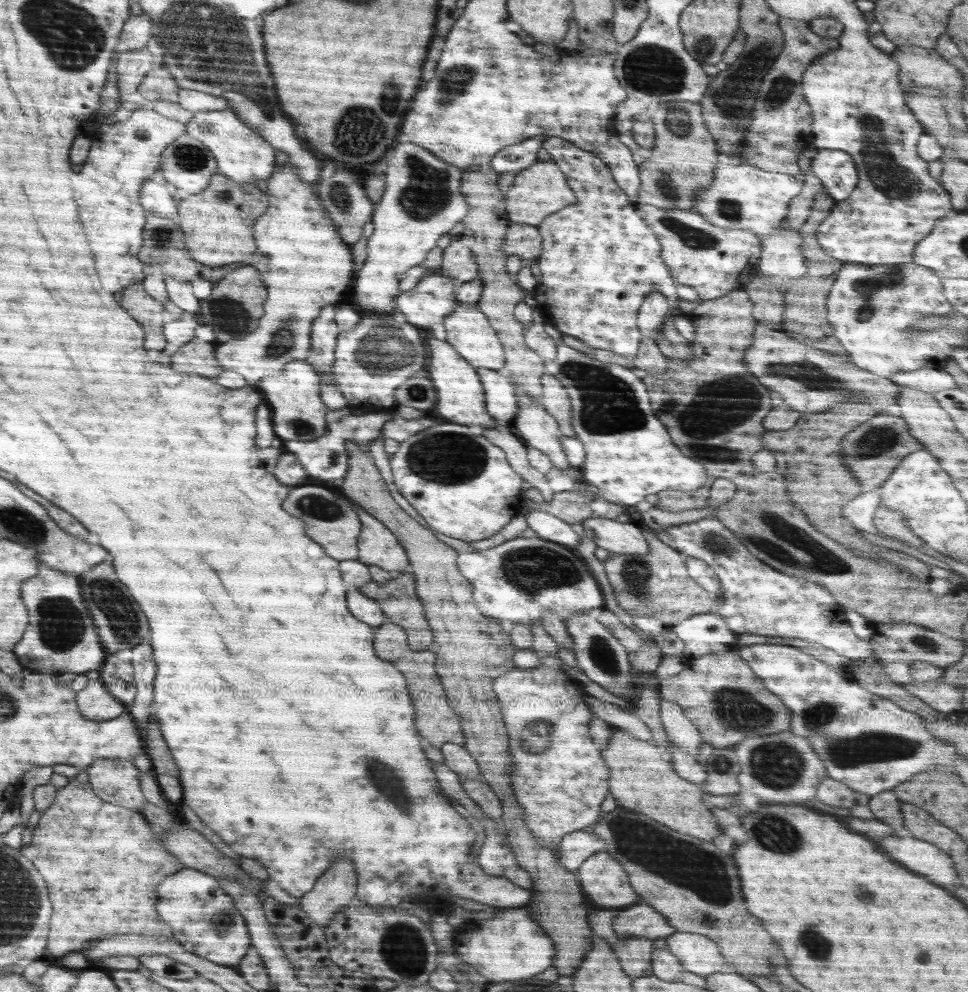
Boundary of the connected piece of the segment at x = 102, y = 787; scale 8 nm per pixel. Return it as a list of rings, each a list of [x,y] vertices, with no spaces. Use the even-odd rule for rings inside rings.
[[[104,758],[87,767],[93,791],[110,804],[142,811],[147,798],[139,770],[128,760]]]

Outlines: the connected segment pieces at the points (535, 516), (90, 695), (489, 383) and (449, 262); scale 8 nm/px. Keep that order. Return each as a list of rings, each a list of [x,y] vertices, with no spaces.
[[[544,510],[528,511],[525,516],[527,525],[536,532],[540,538],[566,545],[572,549],[577,548],[580,533],[570,523],[560,520],[557,516]]]
[[[101,679],[89,680],[87,686],[76,692],[79,711],[93,721],[118,718],[128,707],[105,687]]]
[[[478,368],[478,376],[484,386],[486,412],[492,418],[496,418],[496,422],[500,425],[514,418],[514,412],[518,410],[518,400],[512,384],[502,376],[502,372]]]
[[[456,237],[443,250],[443,261],[440,272],[450,278],[458,278],[463,283],[470,282],[478,276],[478,265],[474,260],[474,253],[469,245],[469,238]]]

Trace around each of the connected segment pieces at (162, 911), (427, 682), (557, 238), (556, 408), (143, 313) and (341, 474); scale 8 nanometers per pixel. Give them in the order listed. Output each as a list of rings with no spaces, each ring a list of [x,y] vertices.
[[[185,866],[160,883],[156,896],[156,912],[171,926],[173,938],[186,952],[198,954],[214,964],[238,968],[250,948],[251,936],[232,897],[221,888],[220,880]]]
[[[390,622],[376,627],[374,648],[376,648],[378,658],[392,662],[403,673],[406,679],[406,688],[415,710],[415,725],[422,736],[422,741],[439,747],[445,742],[453,742],[460,746],[465,744],[463,720],[449,705],[443,682],[437,675],[435,653],[432,650],[430,652],[428,650],[422,652],[410,650],[405,630],[401,626]]]
[[[560,137],[547,138],[541,147],[550,154],[550,160],[564,173],[566,182],[577,199],[574,204],[548,215],[537,226],[544,246],[538,260],[542,274],[540,284],[532,290],[531,297],[538,302],[542,318],[552,320],[548,324],[556,326],[560,332],[570,334],[594,348],[606,348],[612,350],[614,354],[618,352],[624,356],[634,356],[638,352],[642,338],[636,326],[636,314],[644,297],[652,291],[660,290],[668,299],[669,310],[676,309],[680,299],[676,290],[677,283],[659,257],[661,251],[659,240],[651,230],[648,230],[646,222],[636,214],[637,204],[628,200],[628,195],[618,188],[605,162]]]
[[[544,374],[542,375],[541,387],[544,408],[558,420],[558,426],[564,436],[574,436],[574,430],[572,430],[572,424],[570,424],[572,403],[568,399],[568,393],[562,383],[558,382],[554,376]]]
[[[142,284],[126,288],[126,292],[122,292],[122,308],[134,312],[134,316],[138,316],[142,324],[146,324],[146,348],[162,350],[166,346],[166,340],[156,338],[162,334],[163,324],[168,320],[168,315],[164,312],[164,305],[144,290]]]
[[[351,408],[342,410],[328,410],[326,414],[327,430],[324,435],[316,440],[300,441],[287,440],[283,441],[282,450],[295,454],[297,461],[303,466],[306,476],[319,482],[329,485],[335,479],[344,479],[348,474],[348,457],[346,452],[346,441],[352,441],[358,444],[363,450],[369,449],[369,444],[378,438],[383,437],[381,433],[382,427],[389,421],[394,419],[394,408],[387,411],[375,411],[372,413],[362,412]]]

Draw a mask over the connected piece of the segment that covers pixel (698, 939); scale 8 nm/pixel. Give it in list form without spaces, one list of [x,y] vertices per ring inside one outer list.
[[[675,931],[666,937],[666,948],[691,973],[703,976],[732,972],[717,944],[707,936]]]

